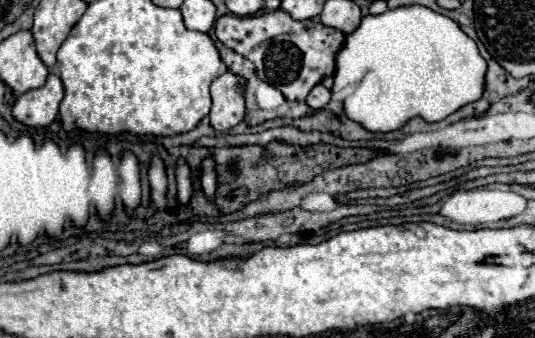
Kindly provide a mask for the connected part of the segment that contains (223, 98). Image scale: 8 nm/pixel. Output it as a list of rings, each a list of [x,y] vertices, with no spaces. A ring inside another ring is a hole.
[[[226,71],[218,79],[212,81],[210,123],[216,131],[226,131],[242,121],[246,111],[244,85],[246,85],[246,79],[232,71]]]

